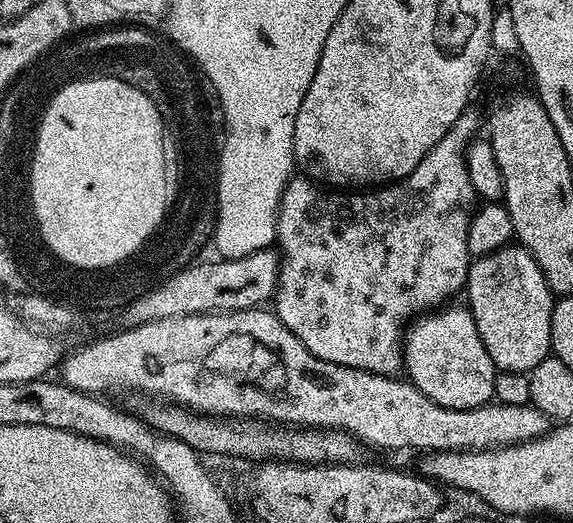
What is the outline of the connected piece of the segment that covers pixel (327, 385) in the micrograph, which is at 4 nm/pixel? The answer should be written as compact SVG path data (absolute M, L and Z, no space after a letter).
M257 308L255 310L226 310L211 314L186 314L170 316L150 320L141 326L130 326L121 329L121 334L112 334L109 338L100 338L81 350L76 350L72 355L65 357L59 363L59 381L65 386L81 390L87 394L97 396L108 396L111 390L137 390L137 395L159 398L165 402L174 402L177 406L187 406L189 410L197 414L211 414L213 416L227 416L229 418L258 418L273 424L283 424L297 428L319 428L321 430L345 430L346 433L354 435L365 447L378 446L382 450L420 450L419 452L431 452L434 450L486 450L497 446L512 446L515 442L529 442L531 438L537 438L539 434L545 434L550 428L550 419L542 412L538 412L531 404L527 406L501 406L489 404L478 408L466 408L455 410L446 408L430 396L426 396L411 381L400 376L389 376L387 374L375 374L366 372L362 368L350 368L342 364L330 364L330 360L318 360L286 324L282 324L280 317L268 308Z

